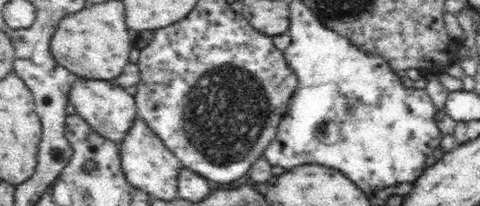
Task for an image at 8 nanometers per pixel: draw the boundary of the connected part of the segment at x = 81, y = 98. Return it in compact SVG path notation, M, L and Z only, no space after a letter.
M77 77L74 85L71 86L68 97L76 114L83 117L90 124L90 127L98 131L100 135L104 135L116 143L123 141L127 129L130 129L131 122L137 117L135 98L121 86L114 85L112 81Z

